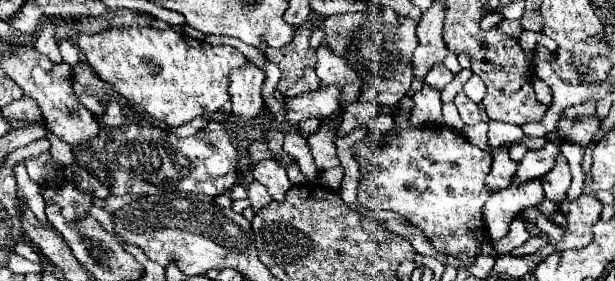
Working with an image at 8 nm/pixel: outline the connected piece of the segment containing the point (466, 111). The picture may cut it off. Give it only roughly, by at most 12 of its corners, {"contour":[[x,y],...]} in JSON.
{"contour":[[463,92],[455,96],[455,106],[465,124],[481,122],[477,104]]}

